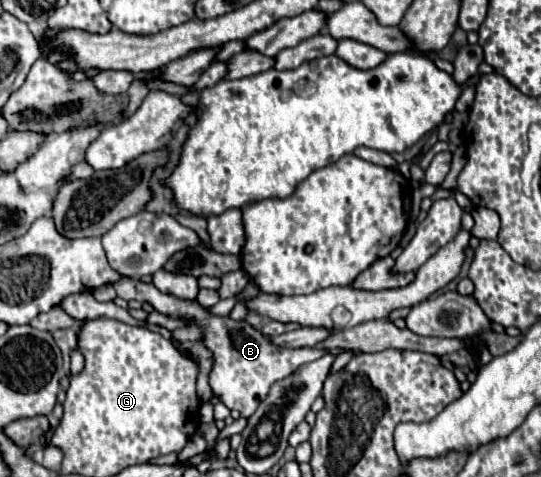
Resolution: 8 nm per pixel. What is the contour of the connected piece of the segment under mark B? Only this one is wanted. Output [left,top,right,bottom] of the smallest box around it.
[114,279,344,417]

